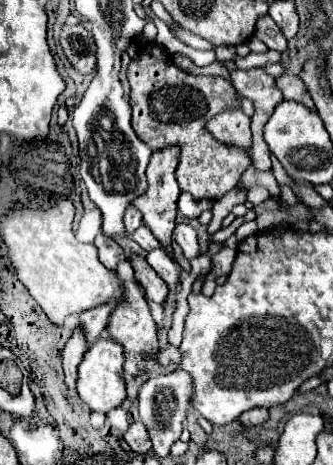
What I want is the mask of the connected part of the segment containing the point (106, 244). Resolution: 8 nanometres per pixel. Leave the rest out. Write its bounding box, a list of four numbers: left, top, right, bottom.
[94,234,126,270]

